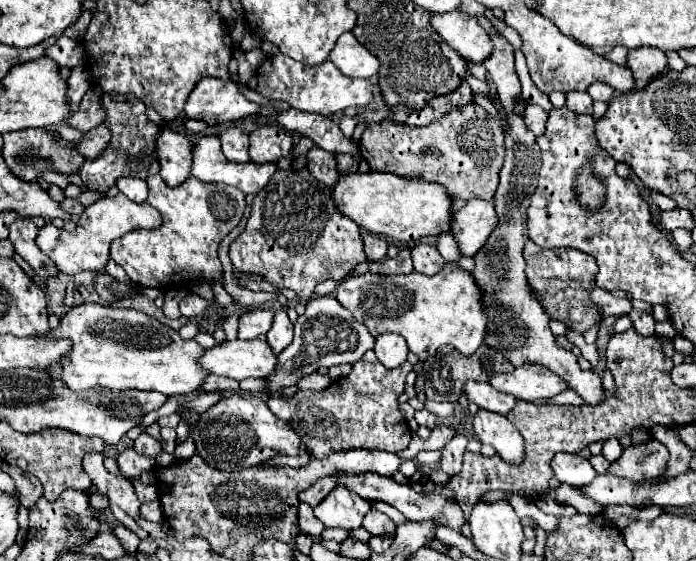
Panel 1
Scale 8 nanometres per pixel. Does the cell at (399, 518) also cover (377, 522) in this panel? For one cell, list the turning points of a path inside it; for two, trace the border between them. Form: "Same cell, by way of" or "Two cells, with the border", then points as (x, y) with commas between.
Two cells, with the border (373, 508), (383, 512), (383, 514), (387, 514), (396, 526)

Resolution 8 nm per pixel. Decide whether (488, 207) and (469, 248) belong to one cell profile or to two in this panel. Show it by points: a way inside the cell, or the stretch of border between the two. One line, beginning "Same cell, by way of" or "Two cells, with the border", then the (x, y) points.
Same cell, by way of (473, 221)

